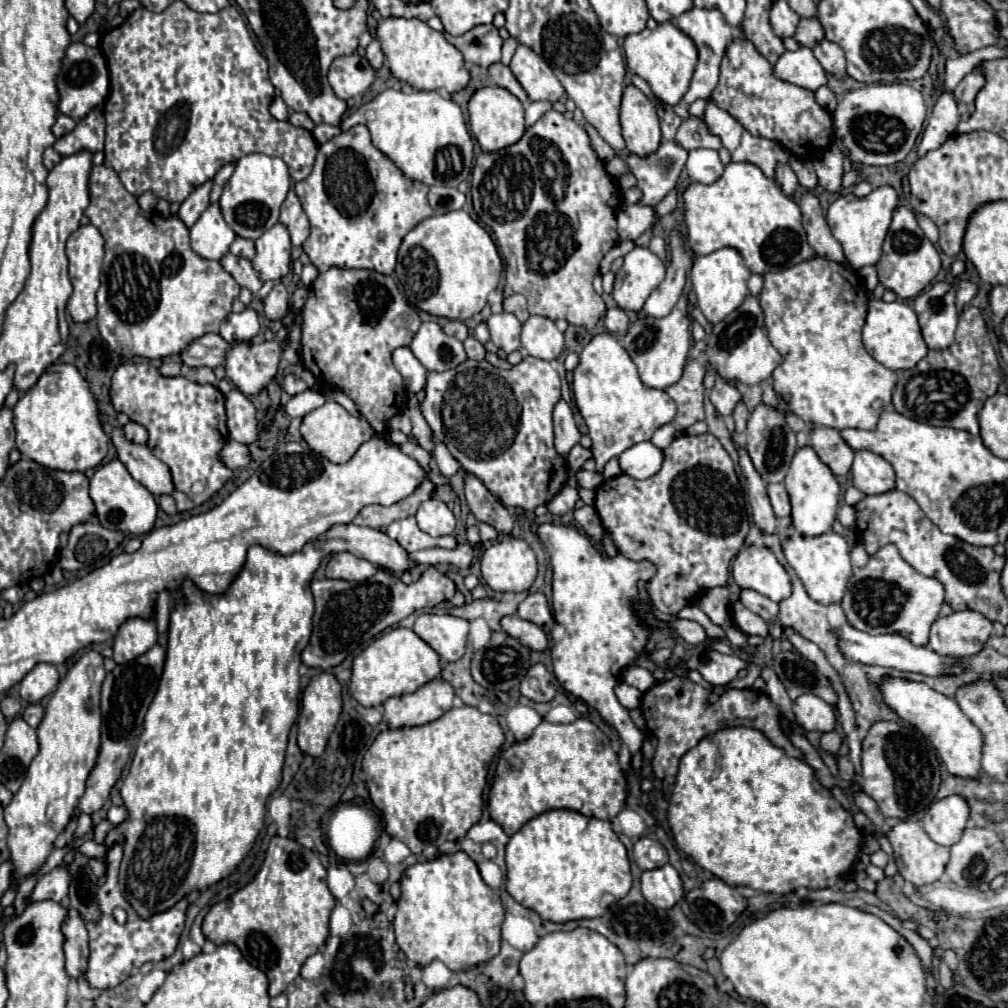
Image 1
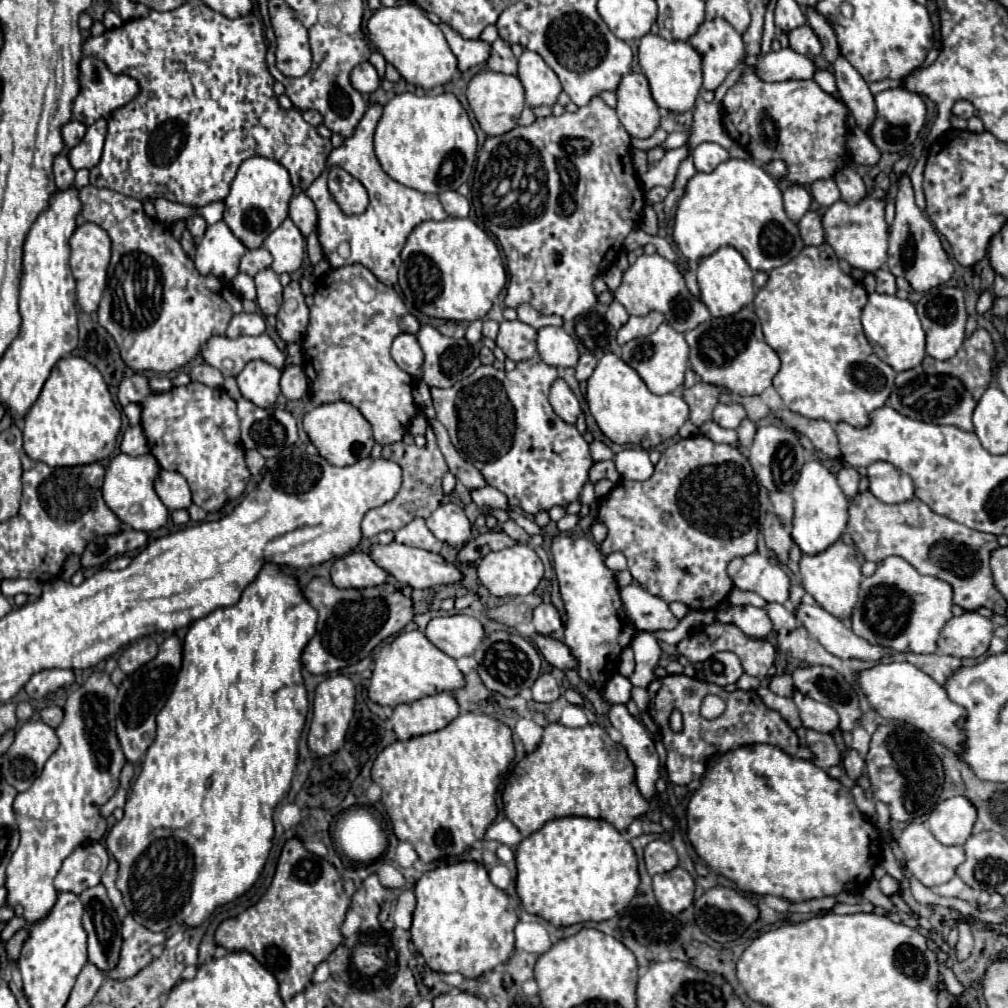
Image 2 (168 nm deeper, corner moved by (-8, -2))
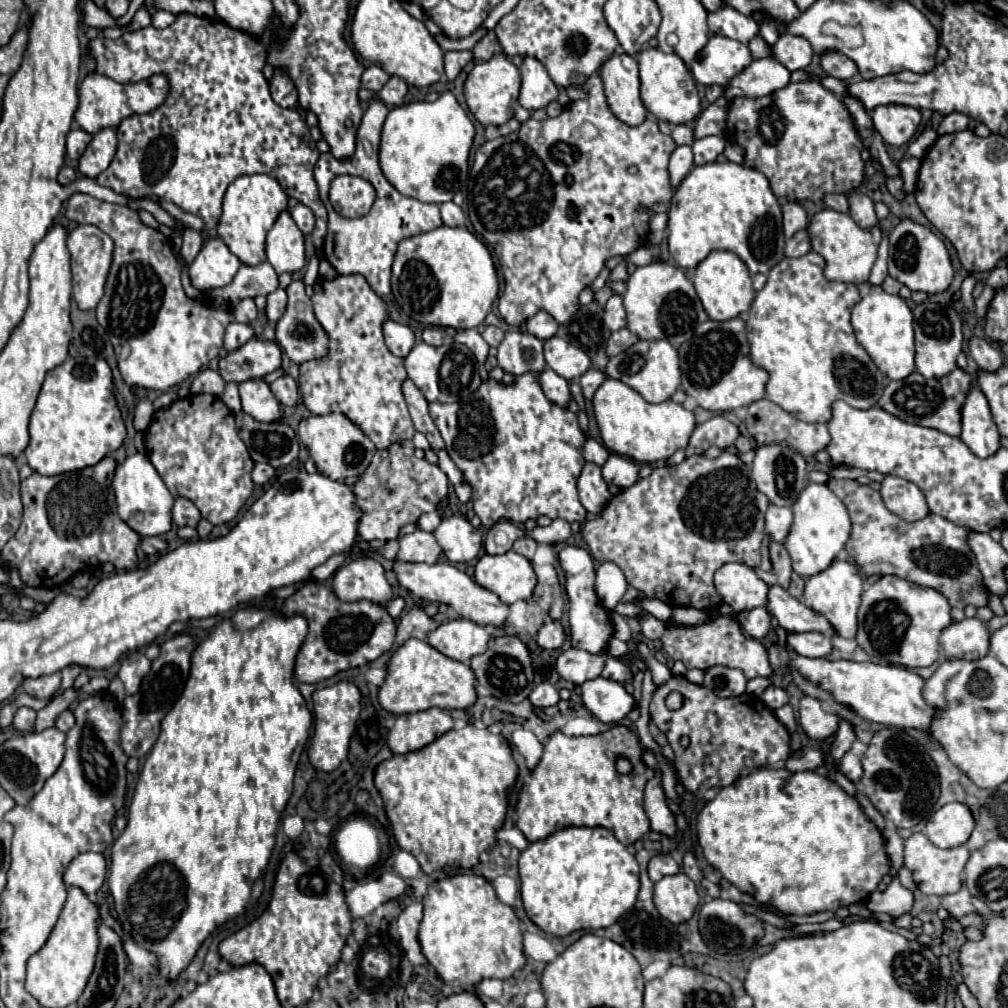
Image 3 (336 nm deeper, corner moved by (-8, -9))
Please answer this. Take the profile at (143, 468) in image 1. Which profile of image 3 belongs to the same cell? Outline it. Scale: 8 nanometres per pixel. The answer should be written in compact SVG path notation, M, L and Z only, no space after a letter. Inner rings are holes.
M178 497L176 503L174 503L174 509L172 509L172 519L178 527L184 527L184 525L196 527L202 517L200 517L200 511L194 507L192 501L186 501L184 497Z

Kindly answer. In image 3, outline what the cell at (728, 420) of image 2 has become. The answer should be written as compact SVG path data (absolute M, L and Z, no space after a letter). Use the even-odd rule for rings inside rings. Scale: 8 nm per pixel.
M720 415L712 417L712 419L696 425L696 429L694 429L692 437L690 437L688 449L686 449L686 457L700 455L712 445L716 445L720 449L726 449L726 447L734 445L738 435L740 435L740 431L738 431L738 427L734 423L726 421Z

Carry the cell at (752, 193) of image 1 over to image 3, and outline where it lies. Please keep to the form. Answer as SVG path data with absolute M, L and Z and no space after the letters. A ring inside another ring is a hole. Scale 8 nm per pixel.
M714 161L696 165L678 185L668 211L668 251L674 261L684 269L694 269L714 249L736 253L750 269L750 273L768 273L778 261L782 261L784 233L782 211L774 197L766 177L750 167L736 165L732 161Z

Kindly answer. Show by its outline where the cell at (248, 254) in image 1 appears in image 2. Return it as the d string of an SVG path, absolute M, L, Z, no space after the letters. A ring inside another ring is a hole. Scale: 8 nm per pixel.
M254 248L246 250L246 254L240 260L240 270L246 272L248 276L254 276L258 270L264 270L270 266L270 252L266 248Z

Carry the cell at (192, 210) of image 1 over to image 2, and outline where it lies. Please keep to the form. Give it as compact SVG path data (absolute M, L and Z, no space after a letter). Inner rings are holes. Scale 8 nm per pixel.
M194 214L194 216L186 218L186 226L188 226L188 230L192 232L192 236L194 236L196 240L200 240L200 238L204 236L208 224L206 224L206 220L204 220L200 214Z

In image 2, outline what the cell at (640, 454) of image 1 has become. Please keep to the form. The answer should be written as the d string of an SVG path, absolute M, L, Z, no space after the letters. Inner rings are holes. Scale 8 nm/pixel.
M626 448L614 458L614 462L616 462L616 470L626 480L644 482L654 472L654 464L650 462L648 450L644 450L644 448Z

